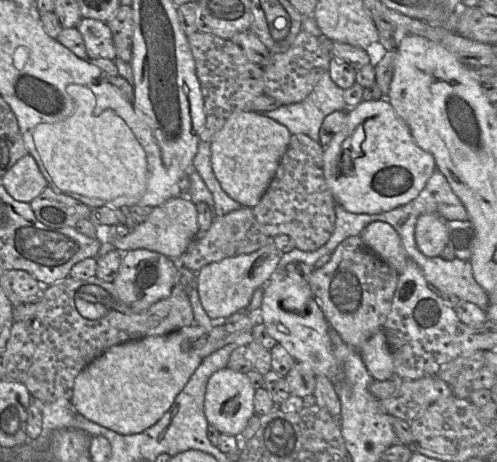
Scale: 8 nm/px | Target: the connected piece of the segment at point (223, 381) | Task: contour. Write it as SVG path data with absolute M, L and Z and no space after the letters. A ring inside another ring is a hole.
M228 367L215 372L207 383L204 412L208 423L214 426L221 434L236 436L247 426L254 411L255 390L248 377Z

